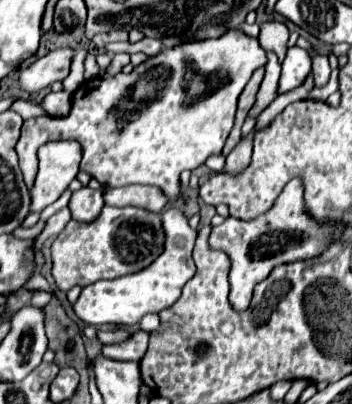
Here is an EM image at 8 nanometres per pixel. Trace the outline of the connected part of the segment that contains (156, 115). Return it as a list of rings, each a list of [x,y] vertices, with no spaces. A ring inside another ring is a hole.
[[[240,28],[228,30],[228,34],[220,38],[208,38],[204,42],[184,42],[184,46],[164,48],[160,54],[146,58],[140,66],[136,66],[130,74],[116,74],[112,78],[92,78],[84,82],[78,92],[72,96],[72,110],[64,118],[48,118],[36,116],[24,120],[22,136],[18,140],[16,152],[19,156],[19,166],[24,174],[24,182],[30,188],[32,178],[38,168],[38,148],[52,138],[72,138],[82,144],[82,162],[80,170],[94,176],[102,188],[128,186],[128,184],[152,184],[158,186],[170,202],[182,198],[180,190],[180,172],[194,170],[206,162],[212,154],[222,154],[224,142],[232,130],[234,114],[238,106],[238,96],[248,84],[252,72],[266,64],[266,52],[258,46],[258,40],[244,34]],[[186,70],[196,70],[196,76],[186,76]],[[146,78],[150,88],[150,98],[138,100],[138,106],[122,104],[128,92],[136,90],[138,82]]]

